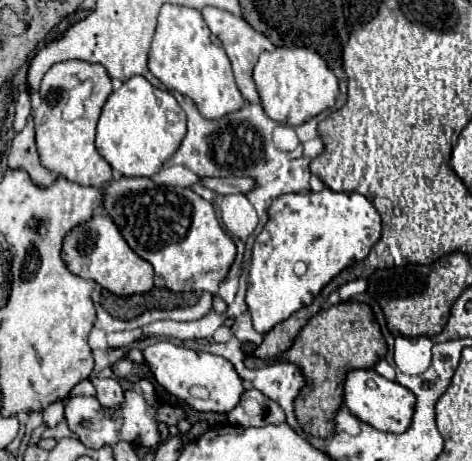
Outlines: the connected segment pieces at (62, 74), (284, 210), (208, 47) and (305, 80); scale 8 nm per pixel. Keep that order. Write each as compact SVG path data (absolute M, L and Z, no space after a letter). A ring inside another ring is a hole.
M70 60L54 64L46 72L40 84L42 104L32 112L36 124L36 148L40 154L40 162L46 170L80 186L92 186L92 188L102 188L104 184L108 184L108 180L112 180L110 164L98 154L94 146L96 122L110 92L112 92L110 76L106 68L100 64ZM84 82L92 82L90 94L80 96L80 104L70 102L72 92Z
M324 188L322 192L298 192L276 198L268 210L268 222L256 236L252 248L252 266L248 276L246 304L252 314L254 328L260 334L272 330L280 320L286 320L302 306L308 306L314 296L346 266L364 260L372 246L380 238L380 214L374 204L358 192L334 192Z
M164 4L160 8L156 34L148 54L148 68L168 90L192 98L200 114L208 120L218 120L220 116L244 106L244 98L240 98L222 44L212 38L202 14L194 8L176 4Z
M276 48L262 52L254 66L254 82L262 108L268 118L286 126L300 126L334 106L338 96L338 80L326 62L308 48Z

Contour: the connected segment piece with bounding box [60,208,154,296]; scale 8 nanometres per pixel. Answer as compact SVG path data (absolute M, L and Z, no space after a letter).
M96 208L90 220L78 224L64 236L60 254L62 262L72 274L94 280L116 296L144 294L154 286L152 266L146 260L140 260L140 256L136 256L132 248L128 248L126 240L120 236L120 230L116 228L116 224L112 224L112 220L108 220L108 216L104 216L102 208Z

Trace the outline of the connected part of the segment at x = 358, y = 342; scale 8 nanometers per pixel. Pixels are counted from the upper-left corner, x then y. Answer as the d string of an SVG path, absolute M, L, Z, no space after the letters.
M340 302L322 310L308 322L306 332L300 330L292 346L278 360L298 366L306 384L294 400L296 420L310 436L326 438L334 432L334 412L342 406L342 384L348 370L374 368L386 354L386 342L370 306L360 302Z

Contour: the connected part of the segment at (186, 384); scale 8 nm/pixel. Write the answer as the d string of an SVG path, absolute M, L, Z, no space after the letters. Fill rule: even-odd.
M168 340L146 346L142 350L142 354L144 354L144 362L150 368L156 382L170 396L174 396L176 400L192 406L198 412L230 412L240 402L240 396L244 392L242 380L240 380L240 376L236 376L236 370L232 368L232 364L228 364L228 360L224 360L222 356L196 352L196 350L190 350L190 348L184 348L184 346L176 346ZM190 386L206 388L210 392L210 398L208 400L190 398L190 394L188 394Z

